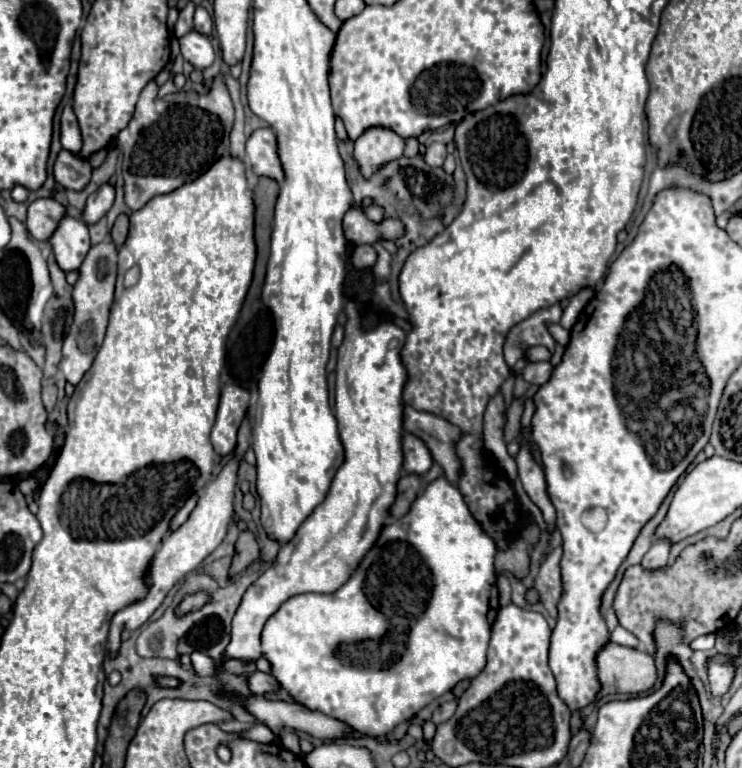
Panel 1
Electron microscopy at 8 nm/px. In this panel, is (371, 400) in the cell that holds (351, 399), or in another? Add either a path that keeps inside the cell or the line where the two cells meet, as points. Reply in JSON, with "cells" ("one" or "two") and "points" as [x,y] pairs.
{"cells":"one","points":[[358,397],[358,388],[365,381]]}

